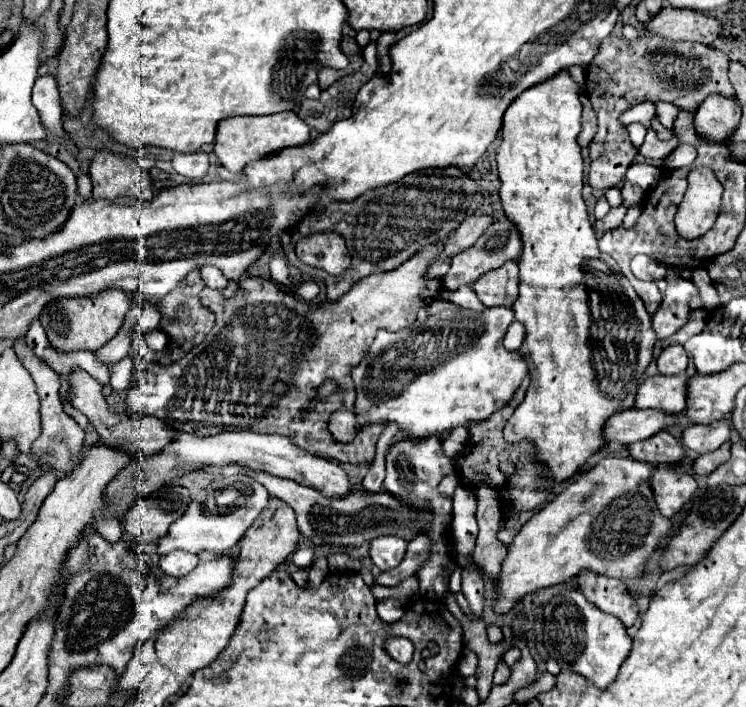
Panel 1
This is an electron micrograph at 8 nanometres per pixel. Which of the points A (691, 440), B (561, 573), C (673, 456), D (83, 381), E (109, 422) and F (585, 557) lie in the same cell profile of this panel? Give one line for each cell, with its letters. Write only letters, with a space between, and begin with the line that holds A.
A
B F
C
D E

